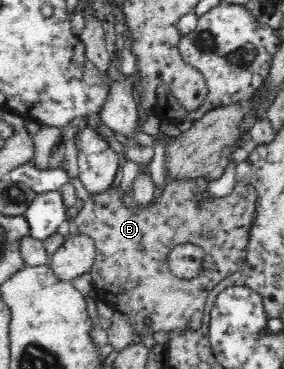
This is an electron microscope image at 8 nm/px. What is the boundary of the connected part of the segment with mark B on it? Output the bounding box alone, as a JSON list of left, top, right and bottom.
[69,178,255,335]

